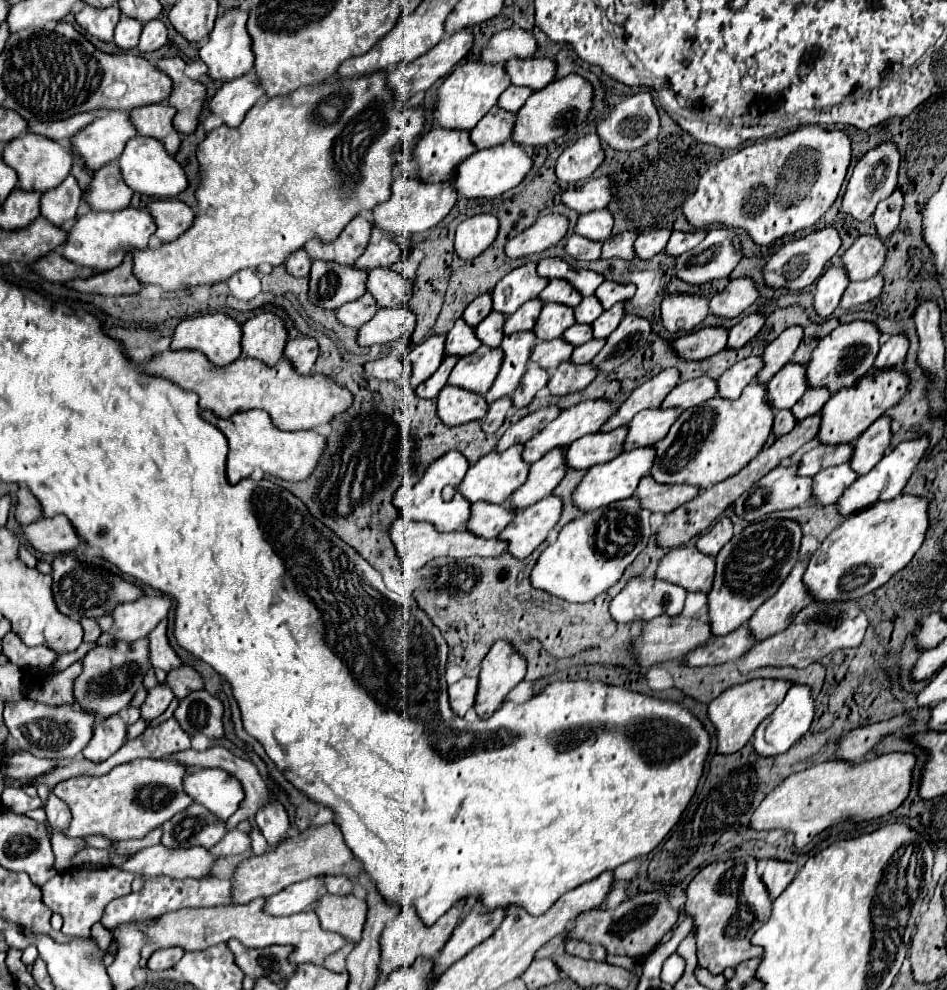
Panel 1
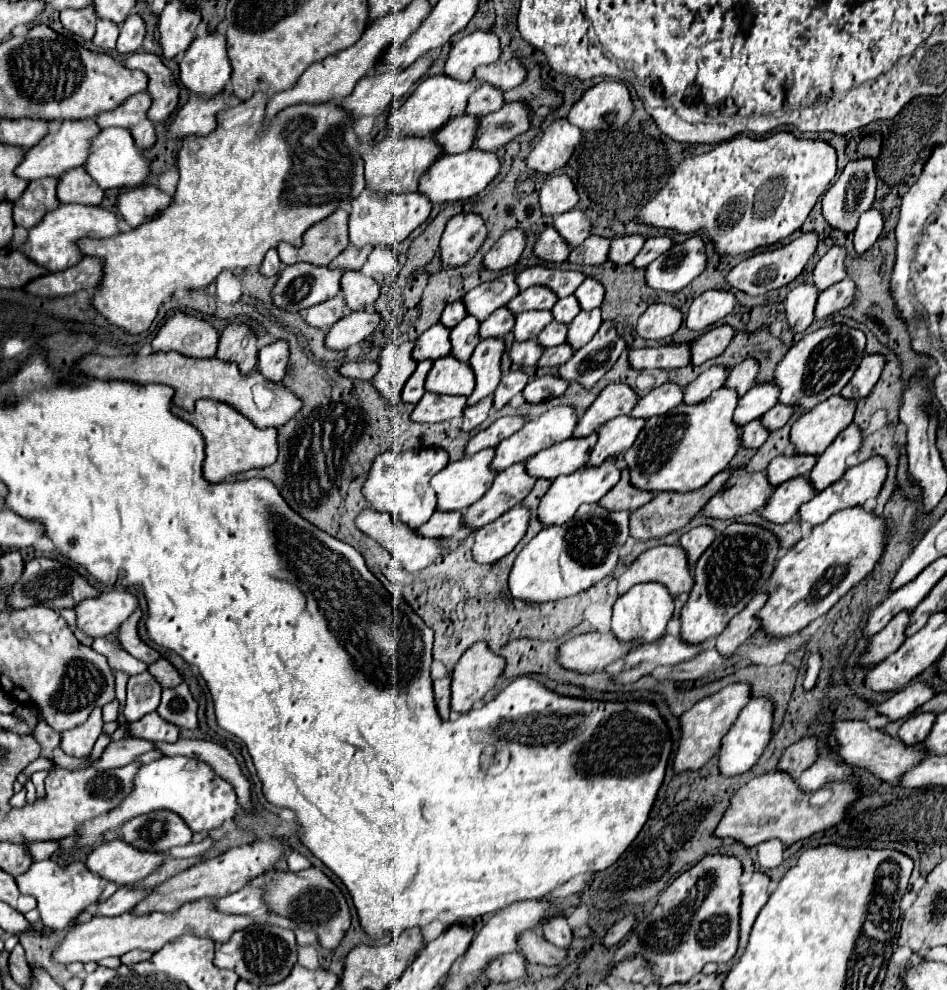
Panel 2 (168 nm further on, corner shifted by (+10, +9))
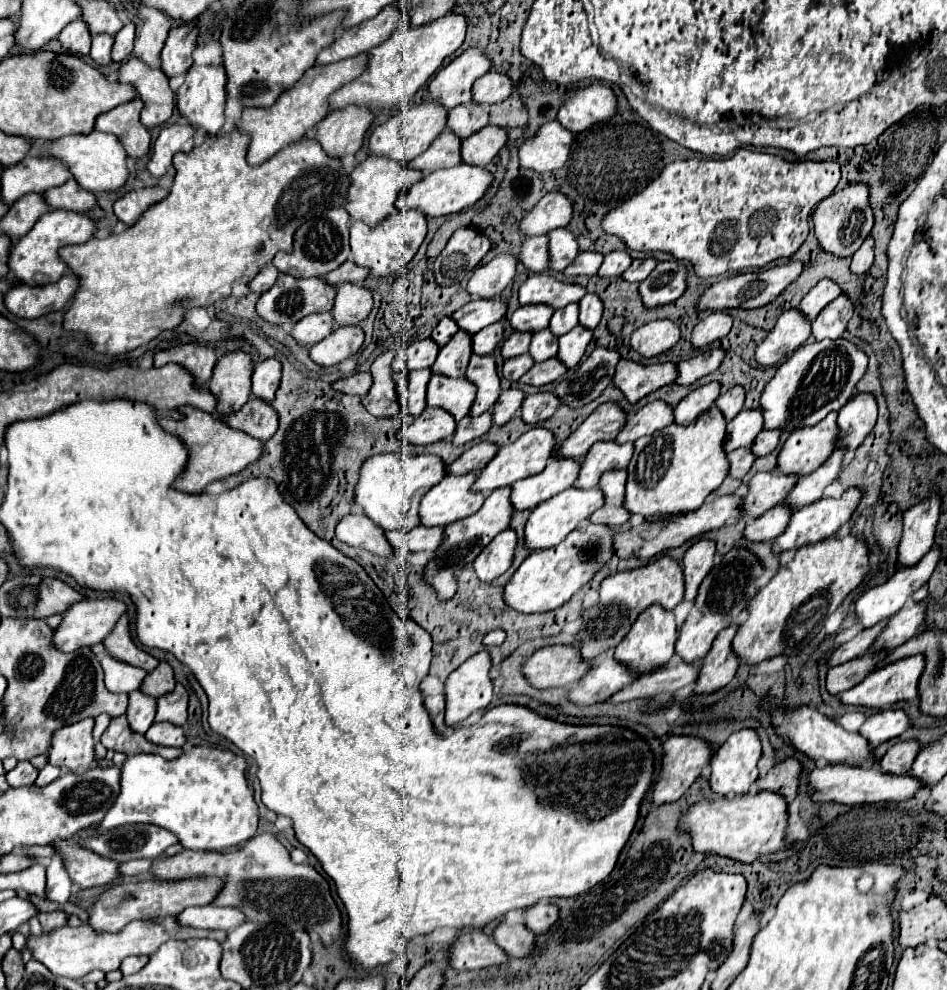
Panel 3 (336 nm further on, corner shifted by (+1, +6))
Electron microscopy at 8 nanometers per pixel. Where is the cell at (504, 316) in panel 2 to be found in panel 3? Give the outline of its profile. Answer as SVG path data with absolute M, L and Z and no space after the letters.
M497 321L473 335L473 353L489 355L503 341L503 325Z

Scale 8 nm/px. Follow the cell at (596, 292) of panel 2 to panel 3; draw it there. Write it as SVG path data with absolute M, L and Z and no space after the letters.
M587 293L587 295L579 301L579 307L581 307L579 323L585 325L585 327L589 327L589 329L595 329L595 327L599 325L599 321L601 321L601 315L603 315L601 297Z

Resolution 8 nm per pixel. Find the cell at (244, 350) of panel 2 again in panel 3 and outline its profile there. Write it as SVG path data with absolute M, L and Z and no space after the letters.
M229 351L215 365L209 389L219 397L219 411L237 411L251 397L253 359L245 351Z

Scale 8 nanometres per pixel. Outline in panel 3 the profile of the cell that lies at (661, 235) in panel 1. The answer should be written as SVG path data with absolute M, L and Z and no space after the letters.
M613 251L605 257L599 275L603 277L615 277L615 275L623 275L625 269L633 263L633 257L629 255L629 251Z

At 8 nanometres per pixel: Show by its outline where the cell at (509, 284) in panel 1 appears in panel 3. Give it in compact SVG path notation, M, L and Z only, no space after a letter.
M491 297L491 299L473 299L465 307L461 307L453 319L457 321L459 329L477 333L483 327L497 323L505 317L507 313L507 301L501 297Z

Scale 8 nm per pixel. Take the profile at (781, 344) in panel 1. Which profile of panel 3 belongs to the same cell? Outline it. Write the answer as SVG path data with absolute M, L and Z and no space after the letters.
M733 385L729 391L721 393L715 403L721 407L721 411L725 411L725 419L733 419L743 409L745 387L743 385Z

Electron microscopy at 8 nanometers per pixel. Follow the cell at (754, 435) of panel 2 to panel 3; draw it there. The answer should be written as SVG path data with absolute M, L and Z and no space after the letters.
M739 447L739 449L735 449L735 451L729 455L731 475L737 477L737 479L743 479L743 477L749 473L749 469L753 467L755 459L757 459L757 457L753 455L753 451L751 451L749 447Z

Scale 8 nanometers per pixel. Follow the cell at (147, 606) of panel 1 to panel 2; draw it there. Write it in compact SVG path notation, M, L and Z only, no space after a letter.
M110 590L96 598L76 604L76 628L98 638L114 634L120 624L136 610L138 600L126 590Z

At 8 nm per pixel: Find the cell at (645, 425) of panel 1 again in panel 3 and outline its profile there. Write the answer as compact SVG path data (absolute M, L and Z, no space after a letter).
M599 441L595 443L581 463L581 473L575 487L597 487L599 479L605 471L625 469L633 455L633 443L617 443L617 441Z

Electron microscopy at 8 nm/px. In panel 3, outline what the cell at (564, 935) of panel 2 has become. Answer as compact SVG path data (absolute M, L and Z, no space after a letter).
M537 903L533 907L527 909L527 925L533 933L537 935L545 935L549 933L549 929L557 923L559 919L559 907L551 905L551 903Z

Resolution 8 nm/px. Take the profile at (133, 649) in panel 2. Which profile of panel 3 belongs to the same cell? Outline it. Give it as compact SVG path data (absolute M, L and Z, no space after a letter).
M121 617L117 621L117 627L113 629L111 635L105 637L105 647L107 651L125 661L125 663L131 663L131 665L137 665L137 667L143 667L145 671L153 671L157 665L159 665L159 659L155 659L153 655L149 655L147 651L139 649L135 645L135 641L131 639L131 629L129 629L129 617Z

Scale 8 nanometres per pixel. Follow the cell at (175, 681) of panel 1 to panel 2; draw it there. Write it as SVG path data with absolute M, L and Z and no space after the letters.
M160 658L154 664L150 664L148 672L154 676L156 682L160 682L162 688L176 688L182 682L182 676L178 674L178 670L166 658Z

